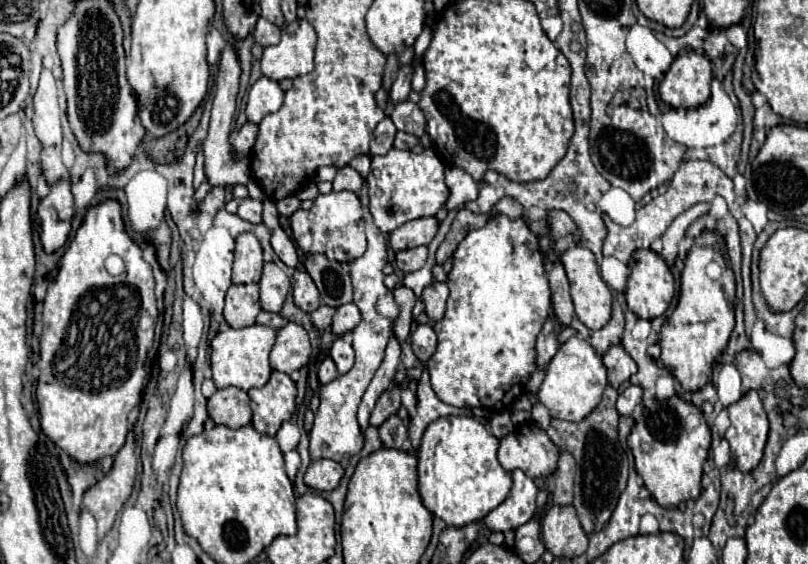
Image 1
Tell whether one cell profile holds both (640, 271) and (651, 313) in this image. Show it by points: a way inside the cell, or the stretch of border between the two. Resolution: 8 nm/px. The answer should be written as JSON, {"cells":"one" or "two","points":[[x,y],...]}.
{"cells":"one","points":[[648,293],[652,312]]}

